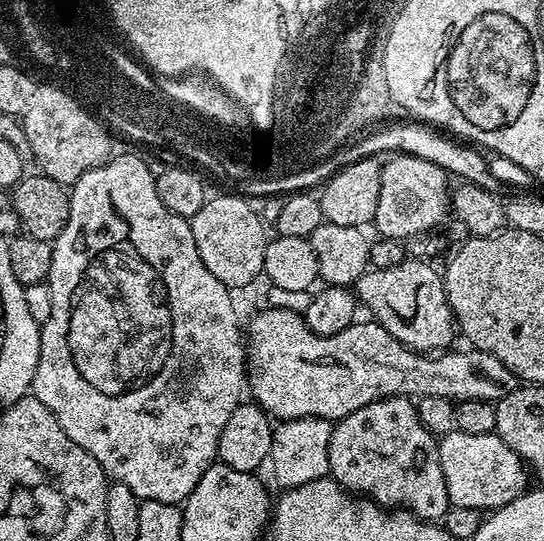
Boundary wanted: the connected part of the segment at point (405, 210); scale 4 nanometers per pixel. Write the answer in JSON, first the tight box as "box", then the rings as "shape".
{"box":[373,154,452,241],"shape":[[[396,154],[383,163],[381,169],[381,197],[377,197],[377,213],[373,220],[373,227],[379,230],[378,234],[385,239],[410,241],[415,236],[424,236],[442,228],[447,215],[452,210],[452,188],[447,188],[448,172],[433,165],[433,161],[425,161],[421,157]]]}

